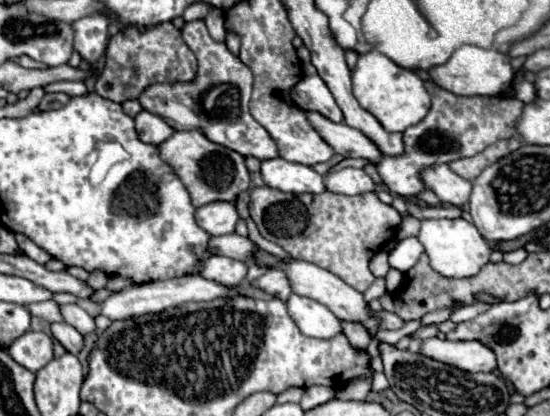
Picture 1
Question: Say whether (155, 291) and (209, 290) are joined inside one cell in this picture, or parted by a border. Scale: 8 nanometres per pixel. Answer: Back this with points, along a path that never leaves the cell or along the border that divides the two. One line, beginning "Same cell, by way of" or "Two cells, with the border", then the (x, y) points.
Same cell, by way of (183, 292)

